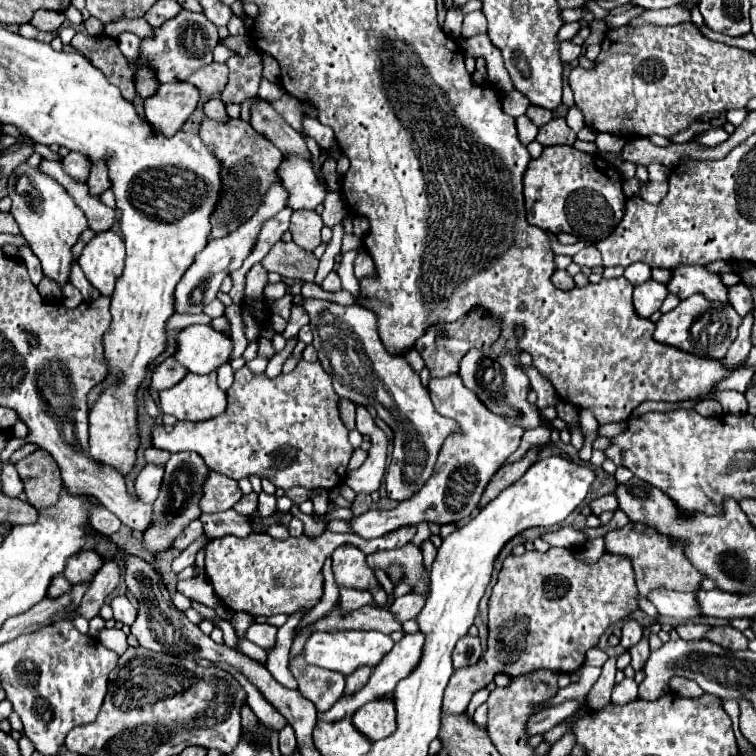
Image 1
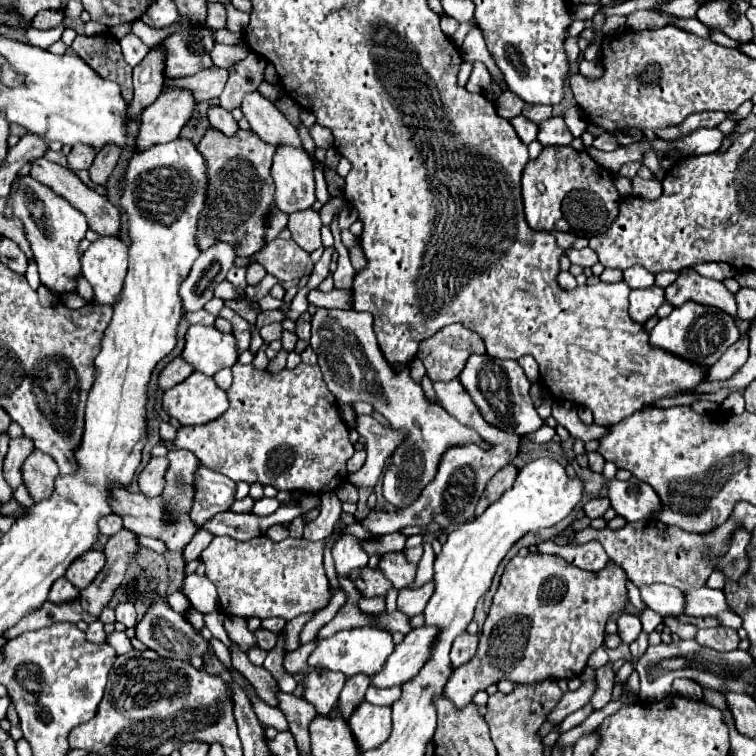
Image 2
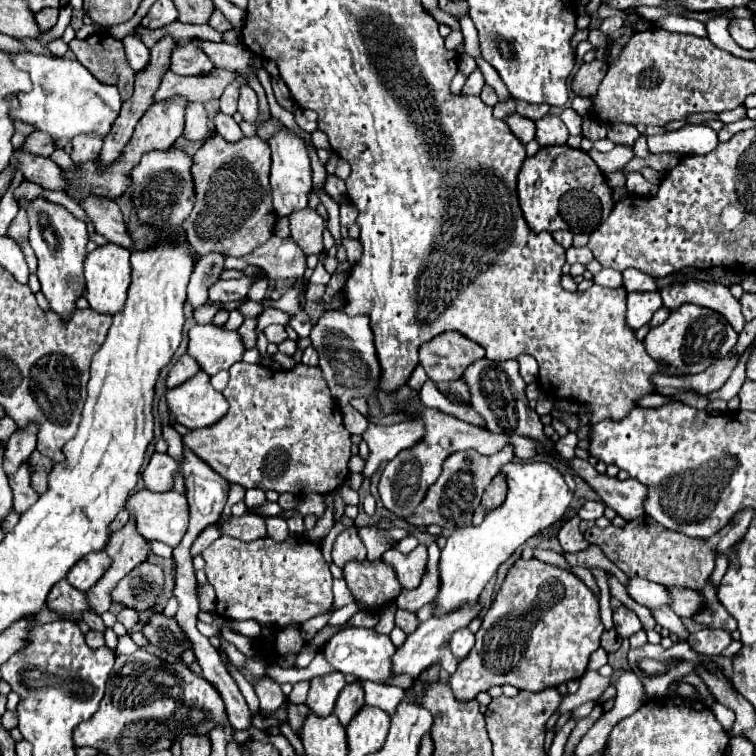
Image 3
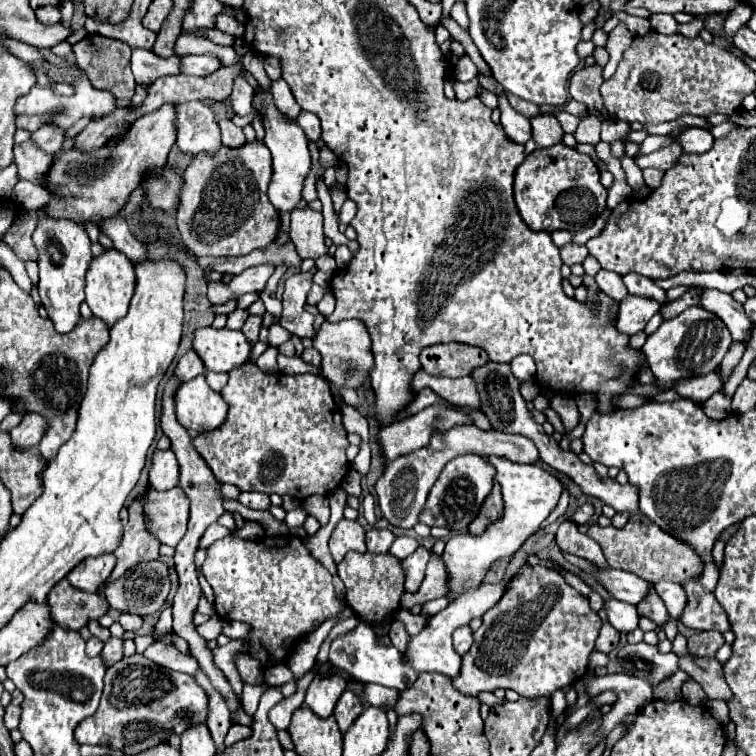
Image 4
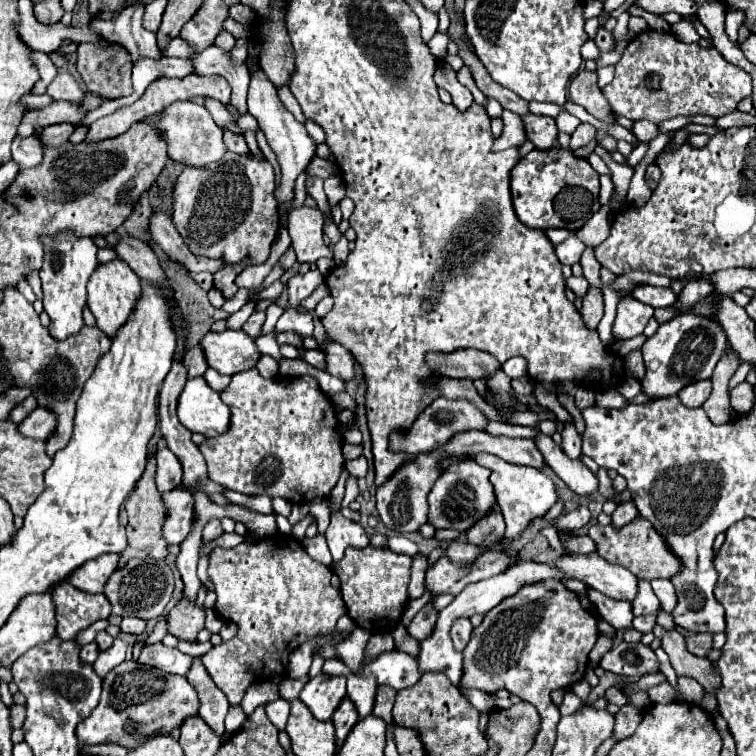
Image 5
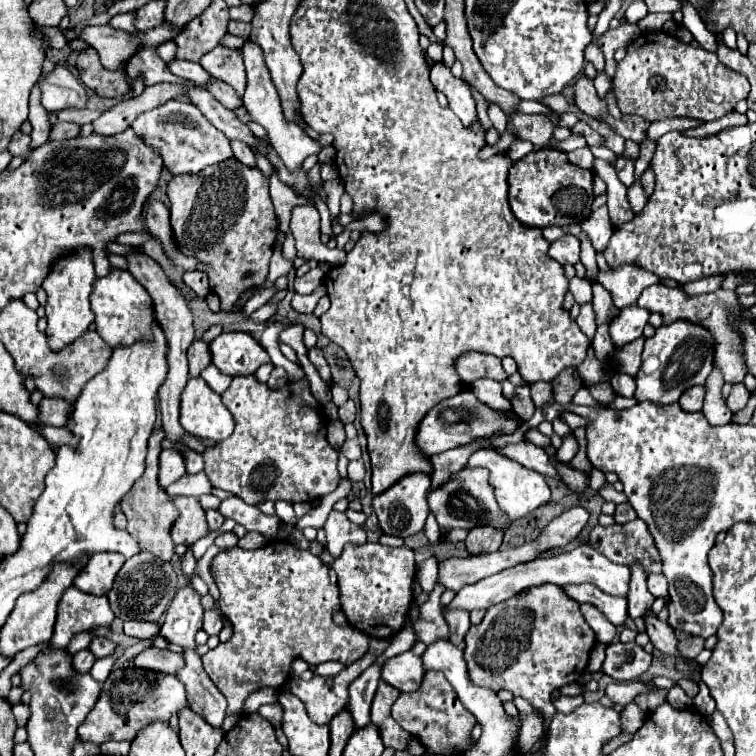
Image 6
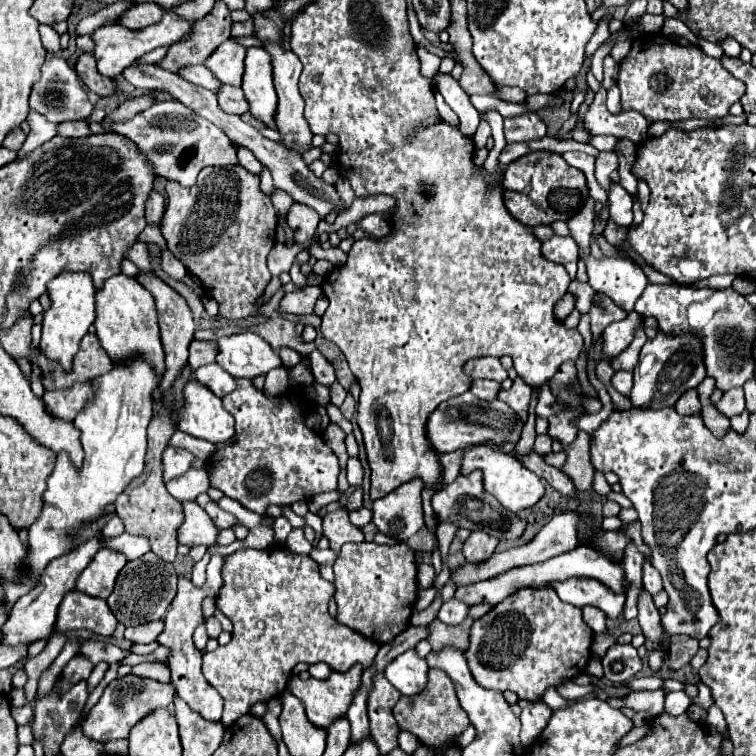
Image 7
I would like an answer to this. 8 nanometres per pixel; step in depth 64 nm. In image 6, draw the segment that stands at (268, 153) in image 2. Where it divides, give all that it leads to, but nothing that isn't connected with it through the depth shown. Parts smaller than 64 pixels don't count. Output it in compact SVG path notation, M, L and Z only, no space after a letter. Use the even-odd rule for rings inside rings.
M226 160L224 164L214 164L214 166L208 166L204 168L202 172L198 172L196 176L174 176L170 182L168 182L168 198L170 198L170 226L172 226L172 234L174 234L174 242L178 246L178 250L186 256L192 256L200 262L198 270L204 272L208 276L208 286L210 286L210 292L216 294L220 298L220 310L222 312L234 312L236 306L238 306L238 300L244 292L248 290L256 290L260 286L264 286L266 282L266 276L268 276L268 260L272 256L272 250L274 250L274 242L276 242L276 234L278 234L278 218L274 214L274 206L272 206L272 200L270 200L270 194L268 194L268 180L264 180L262 172L258 168L248 168L244 164L240 164L238 160Z

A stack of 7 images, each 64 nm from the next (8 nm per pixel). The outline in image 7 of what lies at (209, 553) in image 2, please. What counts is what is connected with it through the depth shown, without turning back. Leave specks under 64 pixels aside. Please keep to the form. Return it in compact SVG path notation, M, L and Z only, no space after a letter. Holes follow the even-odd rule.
M244 548L226 556L222 580L224 586L218 592L216 608L232 620L234 634L230 644L204 654L202 674L224 698L220 720L224 726L248 714L256 702L268 702L282 694L298 662L326 662L334 672L348 672L354 664L366 670L374 664L380 646L338 624L328 614L334 584L320 578L310 556L300 556L286 548Z

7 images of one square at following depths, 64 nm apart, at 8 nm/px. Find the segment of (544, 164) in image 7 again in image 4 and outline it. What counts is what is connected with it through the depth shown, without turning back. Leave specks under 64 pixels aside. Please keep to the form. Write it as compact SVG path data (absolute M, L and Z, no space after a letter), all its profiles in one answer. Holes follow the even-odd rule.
M564 144L536 148L524 158L514 174L514 200L522 220L532 230L578 232L580 228L592 226L594 218L606 210L606 196L608 190L600 184L594 162L586 154Z

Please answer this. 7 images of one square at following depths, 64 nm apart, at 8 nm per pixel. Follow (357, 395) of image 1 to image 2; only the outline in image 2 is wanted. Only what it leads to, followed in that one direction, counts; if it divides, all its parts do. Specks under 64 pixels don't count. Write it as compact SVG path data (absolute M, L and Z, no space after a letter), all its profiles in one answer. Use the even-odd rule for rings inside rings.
M318 308L312 318L310 346L318 354L324 382L340 406L358 400L368 402L388 418L392 428L408 430L408 440L394 452L382 478L382 494L394 508L402 510L420 496L426 484L434 480L440 458L448 448L466 444L476 444L484 450L490 448L476 430L460 424L444 408L428 402L420 384L410 378L408 368L400 366L400 370L394 370L384 360L372 330L372 314Z

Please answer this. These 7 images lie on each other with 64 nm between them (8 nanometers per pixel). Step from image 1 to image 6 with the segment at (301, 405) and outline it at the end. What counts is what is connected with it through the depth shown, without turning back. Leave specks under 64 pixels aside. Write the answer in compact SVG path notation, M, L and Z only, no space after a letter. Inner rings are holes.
M238 376L222 394L222 402L232 412L236 428L228 440L204 452L204 472L212 486L238 496L250 506L258 506L266 500L286 500L290 504L314 502L328 494L318 508L304 514L296 526L300 530L306 526L322 528L334 502L350 492L352 482L348 478L340 480L336 468L338 452L326 440L326 416L310 392L308 380L288 382L280 390L270 390L254 376Z

